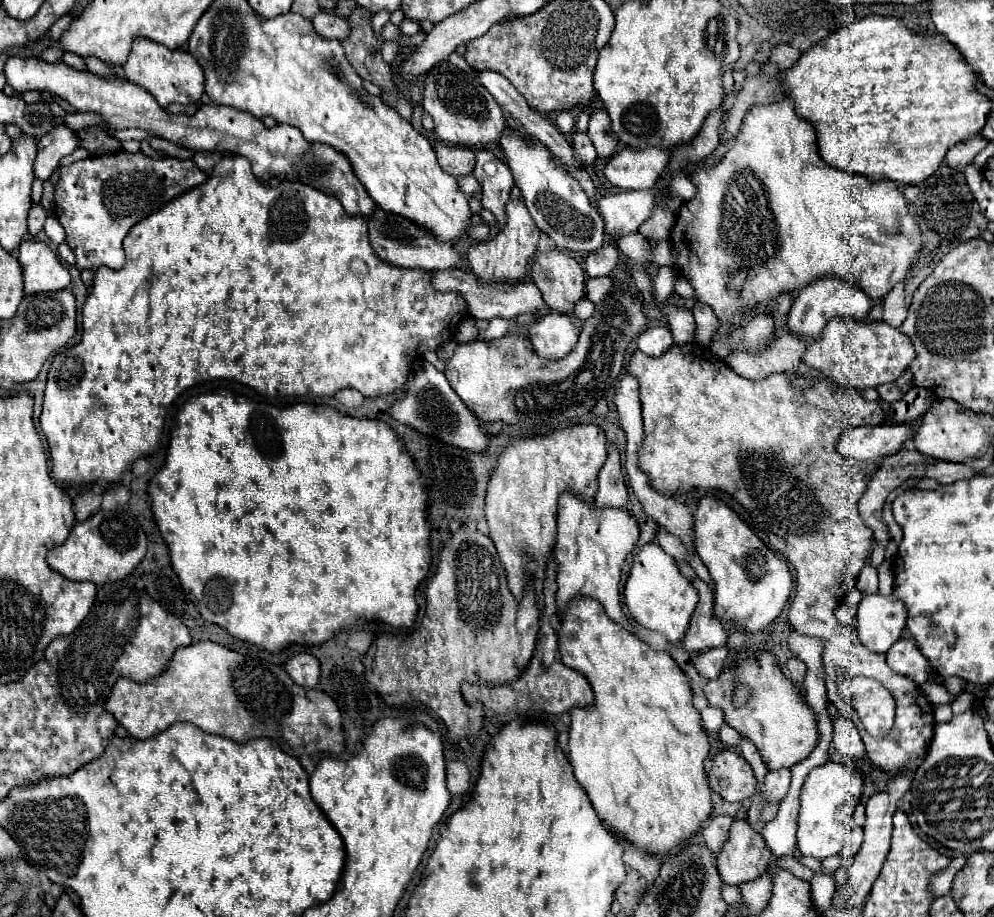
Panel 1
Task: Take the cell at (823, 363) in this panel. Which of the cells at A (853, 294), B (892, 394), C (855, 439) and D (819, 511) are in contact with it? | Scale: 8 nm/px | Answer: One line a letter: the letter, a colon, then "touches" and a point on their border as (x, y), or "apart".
A: touches (836, 316)
B: touches (884, 383)
C: apart
D: touches (838, 384)

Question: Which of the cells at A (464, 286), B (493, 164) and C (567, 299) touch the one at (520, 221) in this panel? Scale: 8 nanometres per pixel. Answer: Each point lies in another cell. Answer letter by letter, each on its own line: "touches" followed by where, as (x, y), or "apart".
A: touches (493, 282)
B: touches (503, 216)
C: touches (531, 259)

